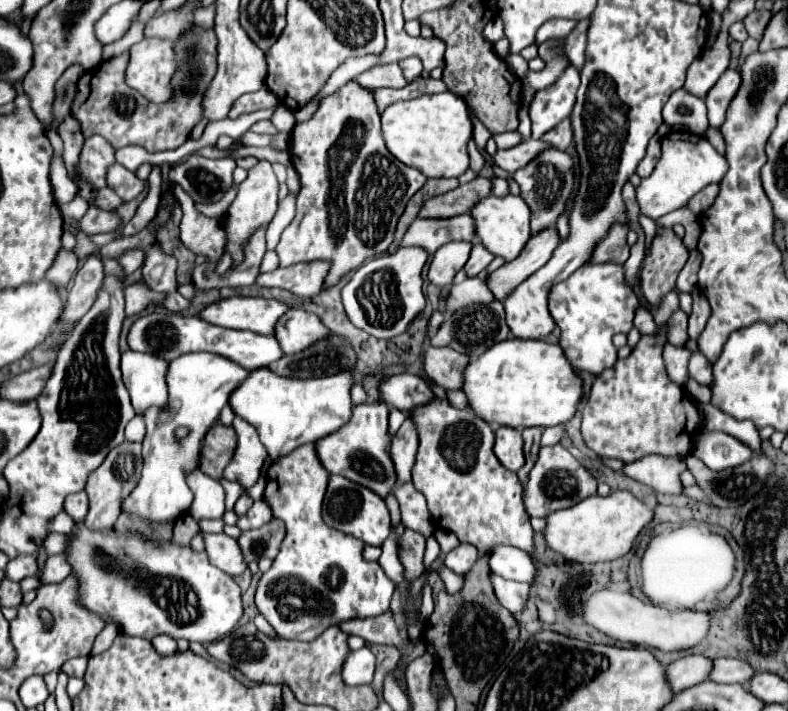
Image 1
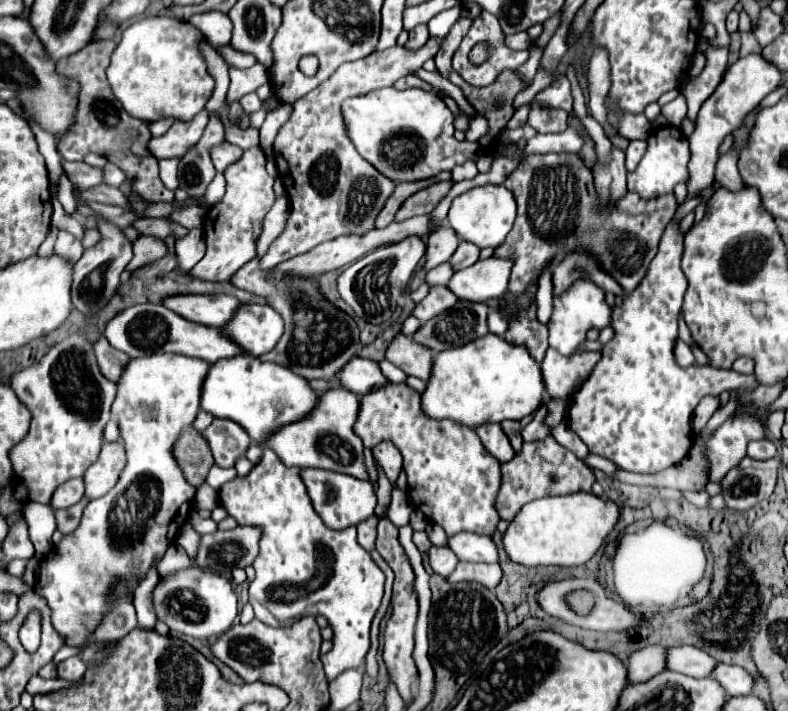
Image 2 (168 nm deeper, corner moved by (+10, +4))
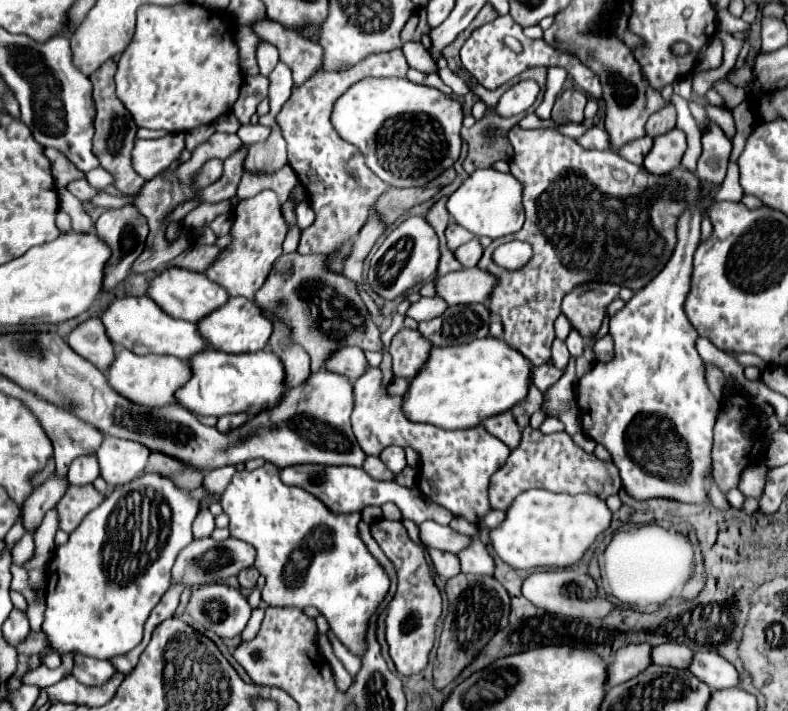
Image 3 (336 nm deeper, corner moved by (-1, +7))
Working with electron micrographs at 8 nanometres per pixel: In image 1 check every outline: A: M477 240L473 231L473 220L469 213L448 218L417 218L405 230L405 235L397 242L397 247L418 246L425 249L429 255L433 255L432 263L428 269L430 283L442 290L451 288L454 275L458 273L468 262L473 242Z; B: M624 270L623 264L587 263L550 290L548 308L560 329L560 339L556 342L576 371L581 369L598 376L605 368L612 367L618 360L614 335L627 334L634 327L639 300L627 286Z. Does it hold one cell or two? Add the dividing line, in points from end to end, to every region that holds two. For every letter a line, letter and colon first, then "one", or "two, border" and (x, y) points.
A: two, border (472, 242), (470, 240), (451, 240), (442, 244), (433, 254)
B: one

